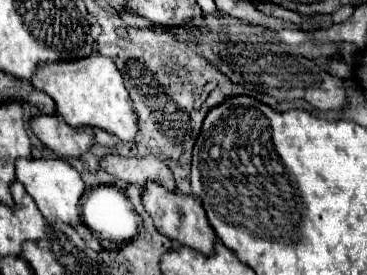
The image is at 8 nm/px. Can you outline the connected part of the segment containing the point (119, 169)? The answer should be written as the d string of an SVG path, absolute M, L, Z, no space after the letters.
M105 155L99 165L113 177L131 183L135 187L145 187L147 181L155 181L169 191L175 191L175 179L171 169L155 159L155 157L121 157L121 155Z

